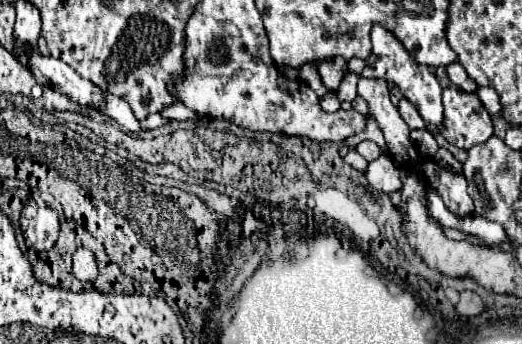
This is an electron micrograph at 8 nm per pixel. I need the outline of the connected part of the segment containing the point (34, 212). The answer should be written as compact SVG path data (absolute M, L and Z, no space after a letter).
M28 201L22 209L20 227L26 243L38 251L50 251L60 233L58 215L46 205L38 205L36 201Z

